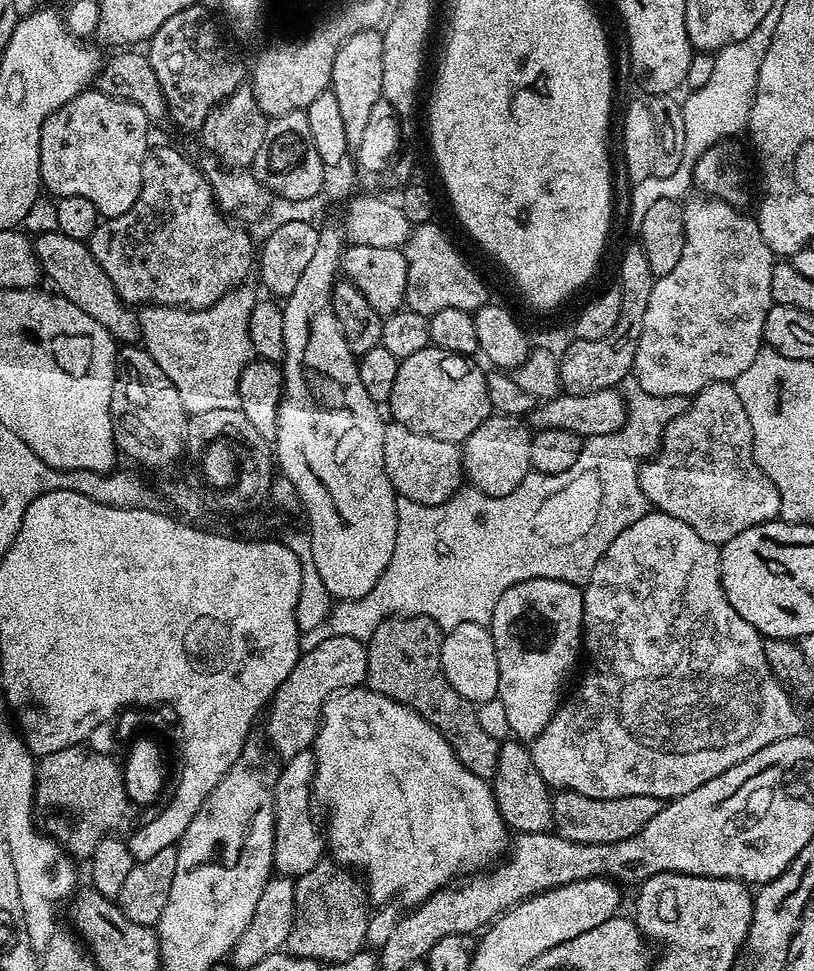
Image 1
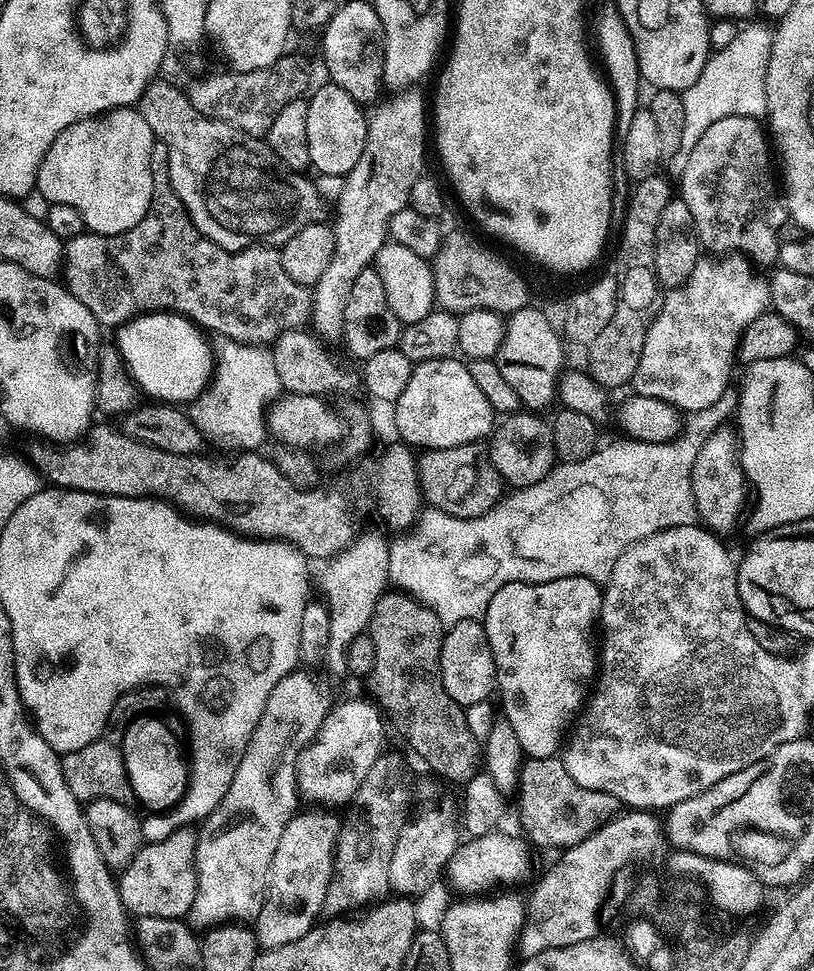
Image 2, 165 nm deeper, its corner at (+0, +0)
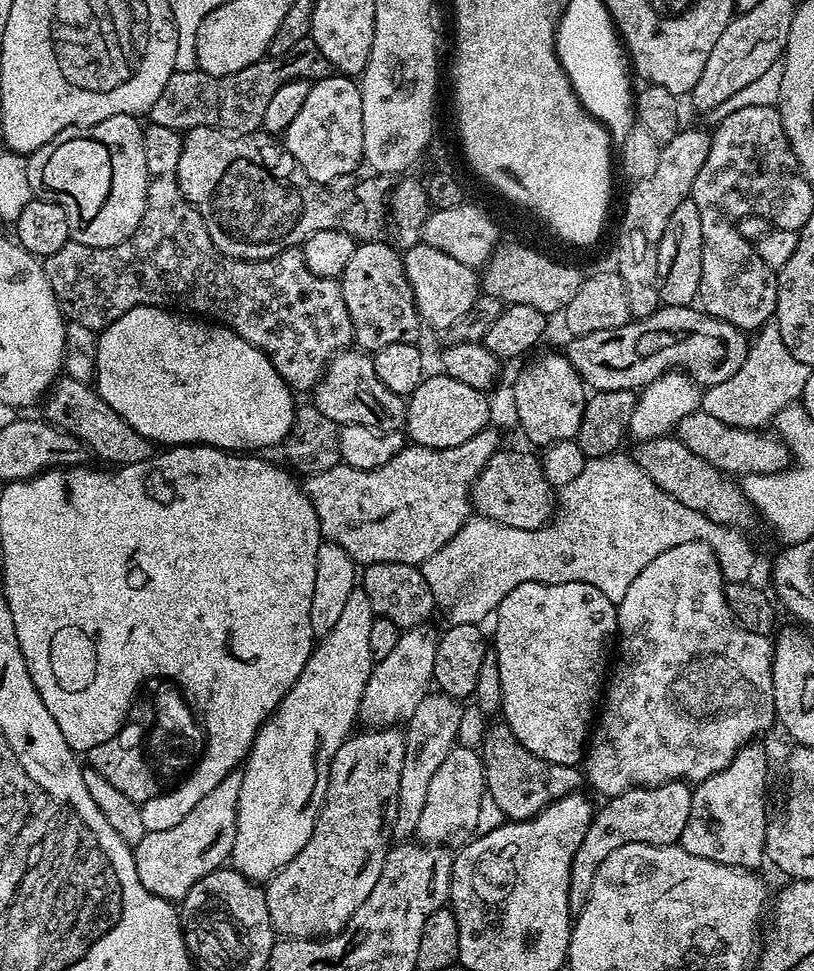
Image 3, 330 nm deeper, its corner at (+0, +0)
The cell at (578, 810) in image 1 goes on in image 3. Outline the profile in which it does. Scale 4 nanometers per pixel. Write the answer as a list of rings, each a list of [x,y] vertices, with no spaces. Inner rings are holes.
[[[494,726],[487,729],[487,737],[482,745],[484,782],[487,795],[498,802],[498,810],[509,821],[528,820],[537,816],[541,810],[551,806],[555,800],[581,791],[582,772],[571,764],[551,764],[526,750],[510,734],[500,736]]]

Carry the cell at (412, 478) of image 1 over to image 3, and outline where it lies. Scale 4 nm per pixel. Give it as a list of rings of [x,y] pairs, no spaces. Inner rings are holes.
[[[497,450],[472,484],[470,504],[485,520],[507,528],[543,528],[554,515],[554,489],[544,473],[543,463],[528,452]]]

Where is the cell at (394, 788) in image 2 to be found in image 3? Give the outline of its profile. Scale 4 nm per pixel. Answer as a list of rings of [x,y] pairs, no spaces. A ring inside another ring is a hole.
[[[429,694],[422,698],[422,702],[418,702],[418,710],[414,710],[414,714],[406,722],[406,727],[403,729],[402,778],[398,782],[398,794],[394,801],[394,819],[390,824],[391,835],[393,832],[397,836],[395,838],[397,841],[404,842],[417,835],[416,827],[422,808],[426,805],[426,792],[430,780],[457,743],[456,735],[461,709],[461,705],[453,697]]]

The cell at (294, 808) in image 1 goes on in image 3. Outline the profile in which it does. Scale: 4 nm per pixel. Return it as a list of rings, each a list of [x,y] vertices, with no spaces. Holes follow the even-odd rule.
[[[427,627],[410,628],[401,631],[398,646],[387,658],[375,661],[372,673],[366,682],[366,690],[362,690],[359,719],[372,728],[396,726],[407,722],[418,710],[418,702],[429,695],[434,681],[434,654],[436,653],[437,633],[427,632]]]

